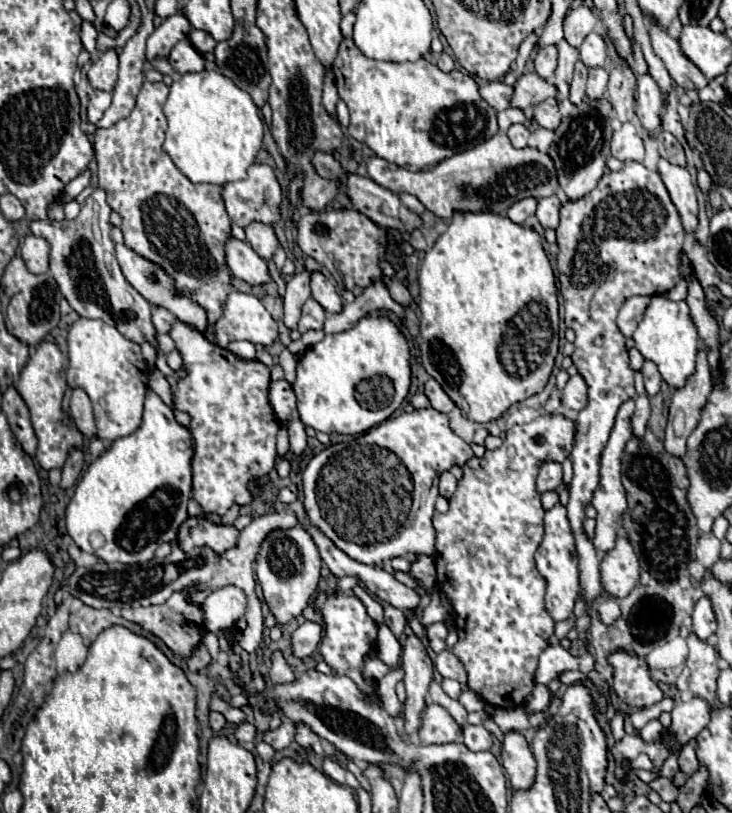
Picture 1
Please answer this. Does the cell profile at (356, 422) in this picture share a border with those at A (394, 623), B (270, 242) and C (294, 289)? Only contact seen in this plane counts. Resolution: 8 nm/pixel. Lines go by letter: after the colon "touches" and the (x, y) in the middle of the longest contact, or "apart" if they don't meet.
A: apart
B: apart
C: apart

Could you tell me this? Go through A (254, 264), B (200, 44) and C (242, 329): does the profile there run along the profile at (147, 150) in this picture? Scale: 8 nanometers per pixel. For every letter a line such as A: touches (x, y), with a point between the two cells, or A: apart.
A: touches (224, 257)
B: apart
C: touches (222, 307)

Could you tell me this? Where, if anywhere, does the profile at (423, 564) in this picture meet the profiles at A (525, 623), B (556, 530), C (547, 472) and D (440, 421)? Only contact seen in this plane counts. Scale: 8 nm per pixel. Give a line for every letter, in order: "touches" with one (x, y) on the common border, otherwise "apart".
A: touches (436, 572)
B: apart
C: apart
D: touches (421, 554)

